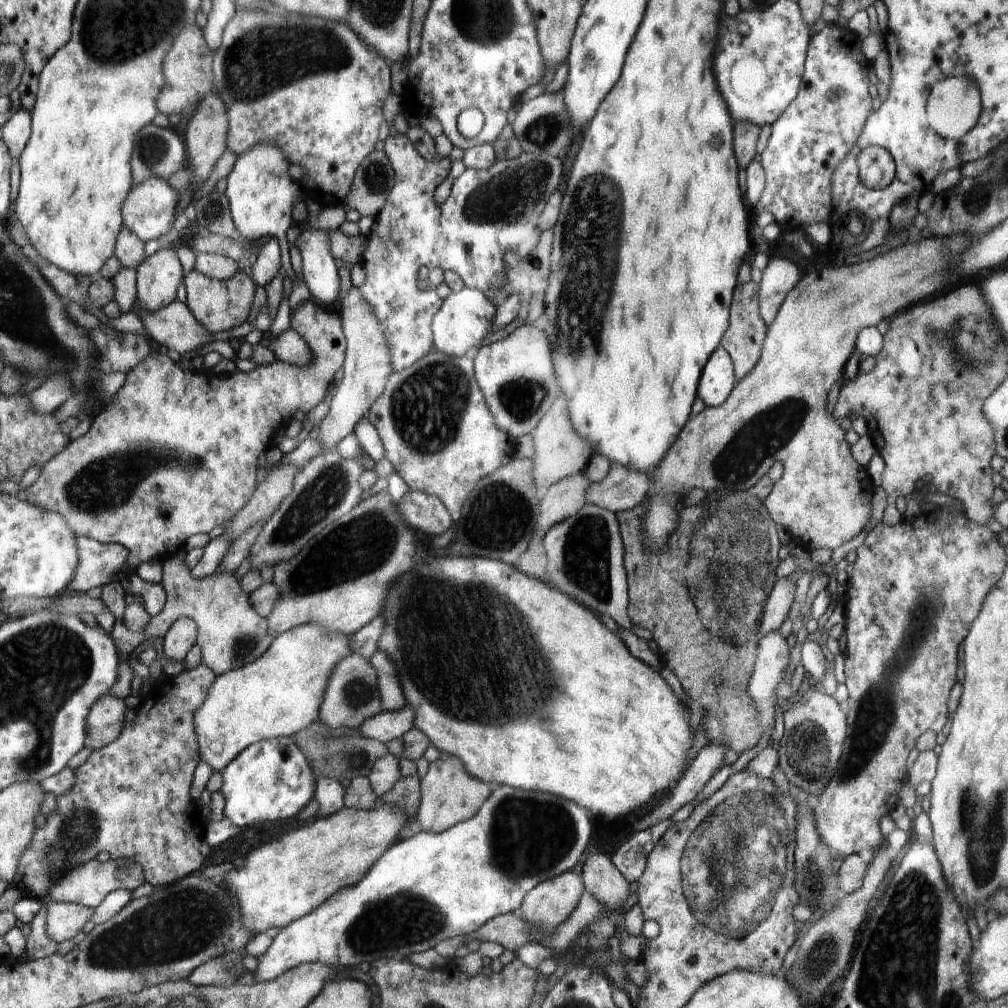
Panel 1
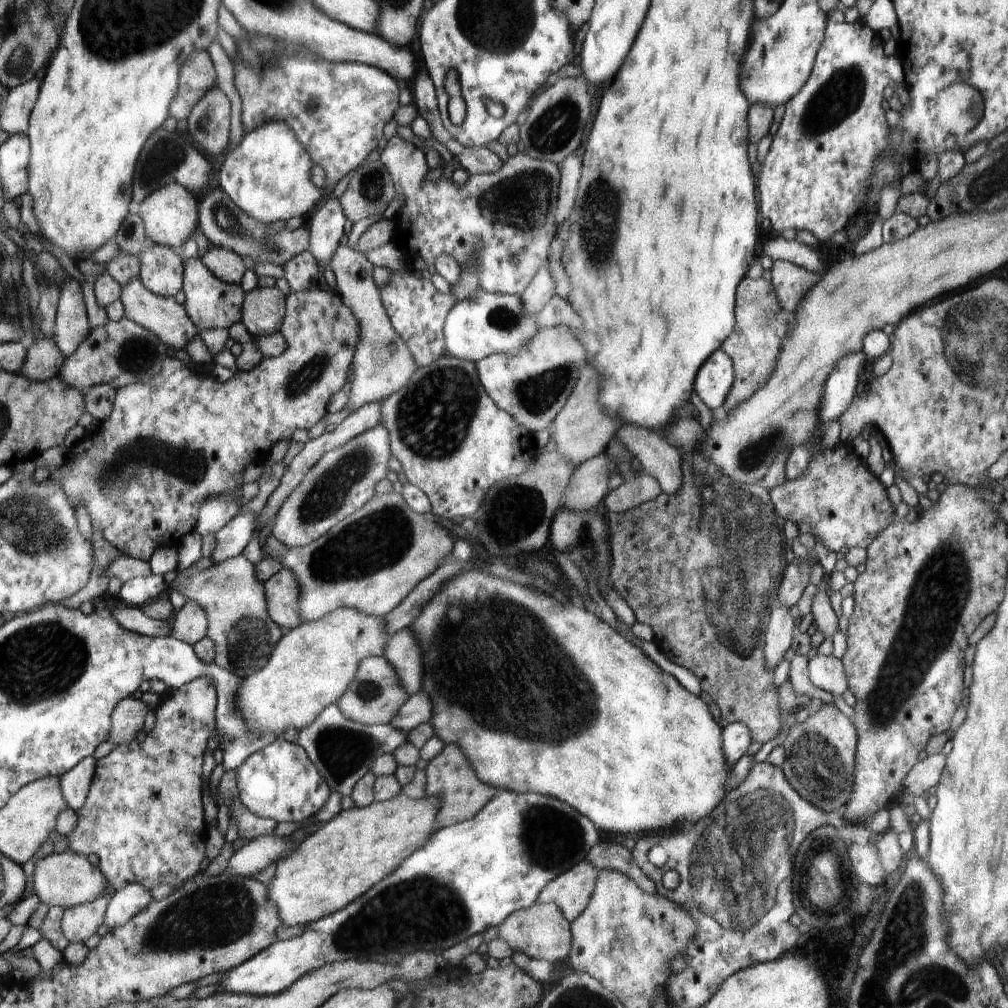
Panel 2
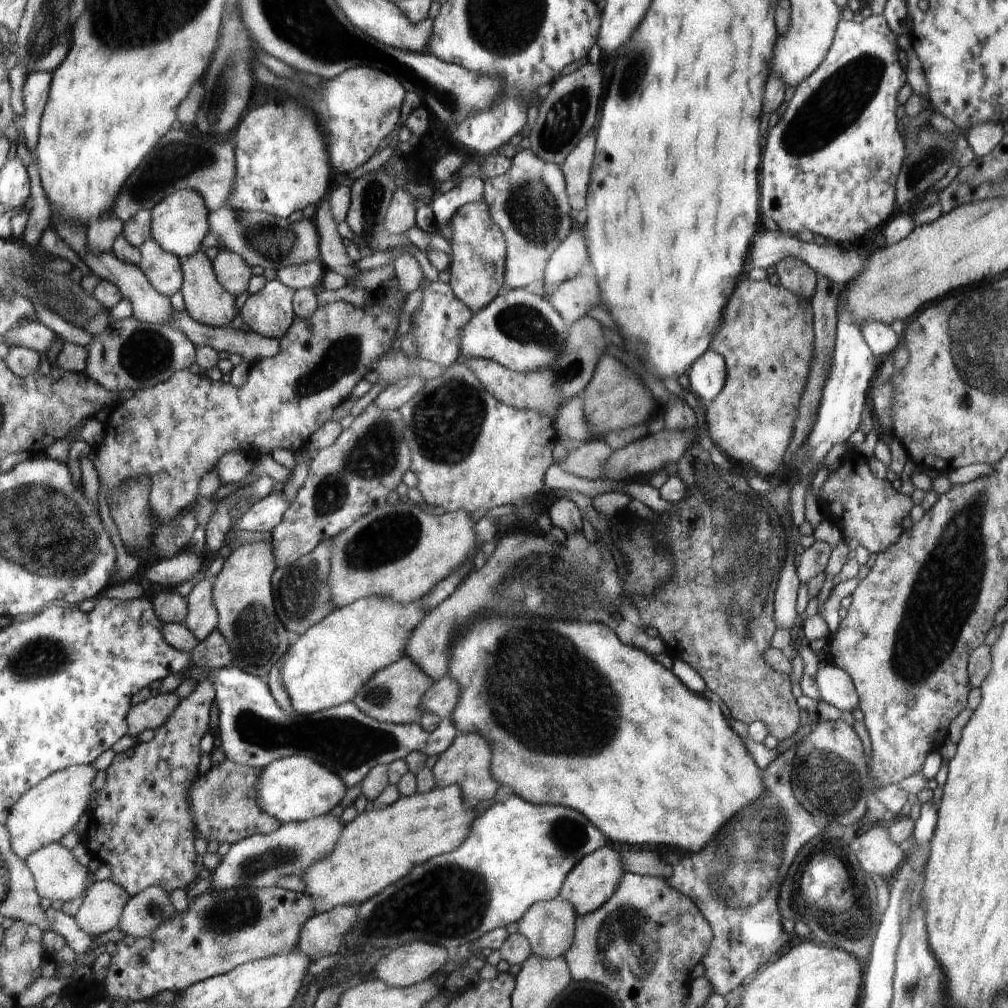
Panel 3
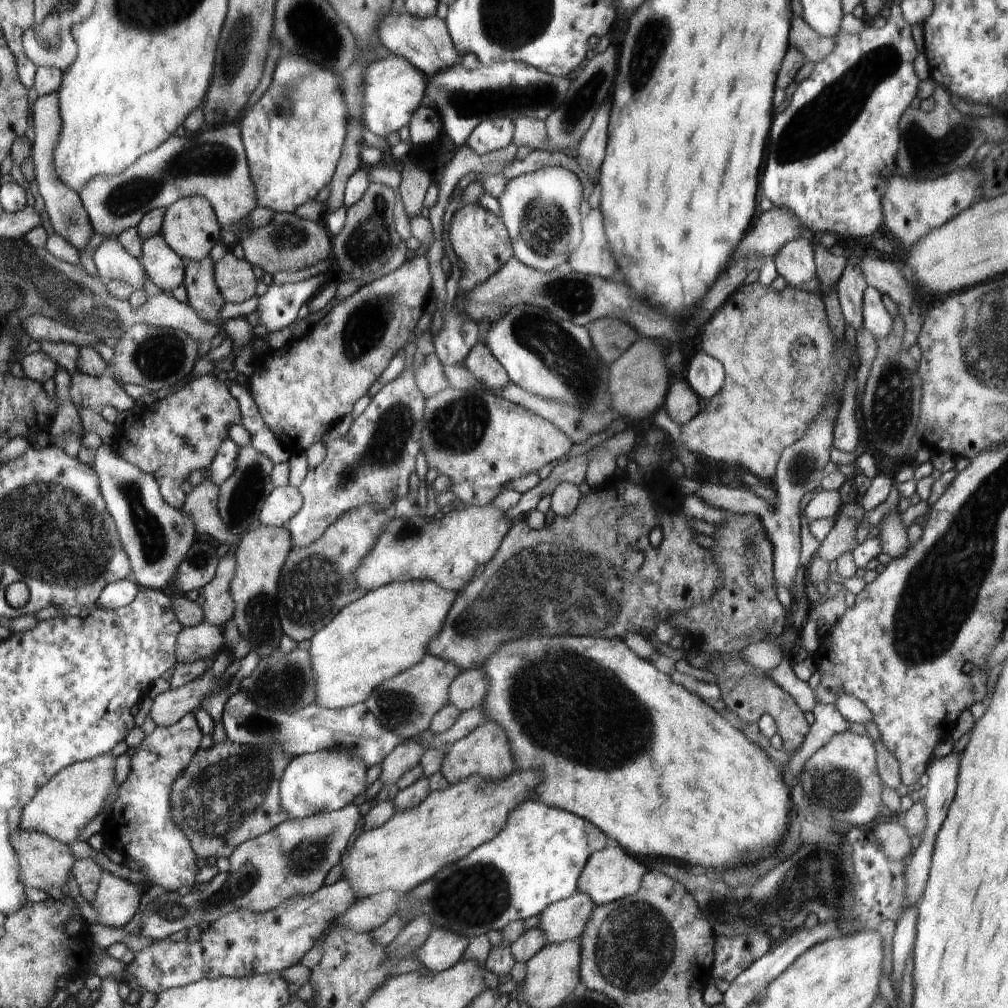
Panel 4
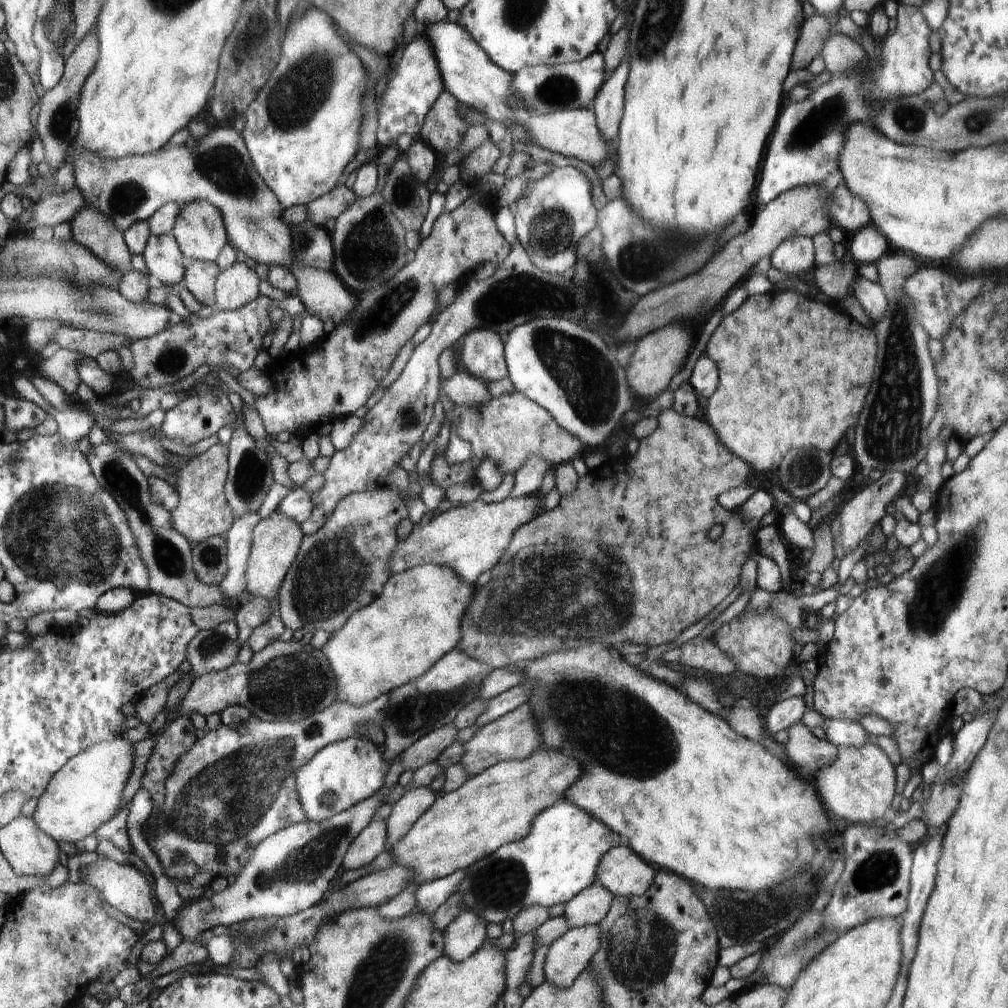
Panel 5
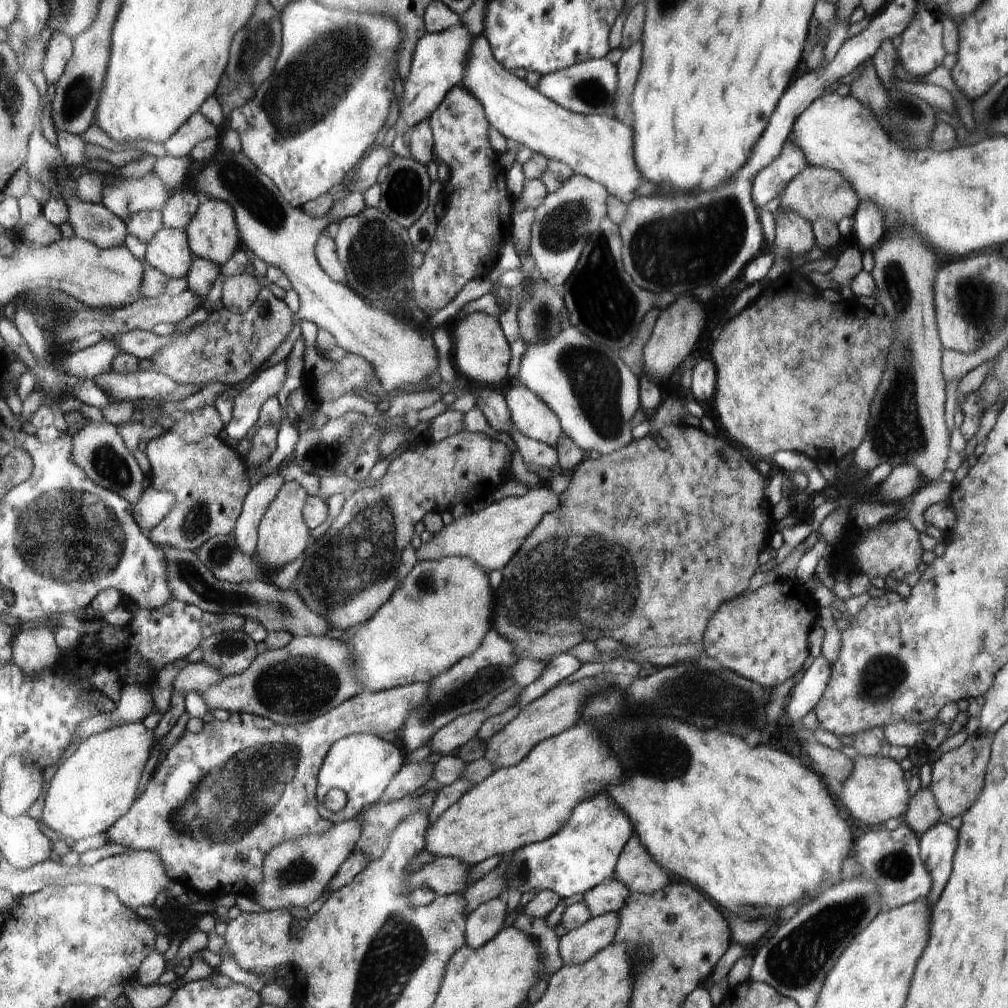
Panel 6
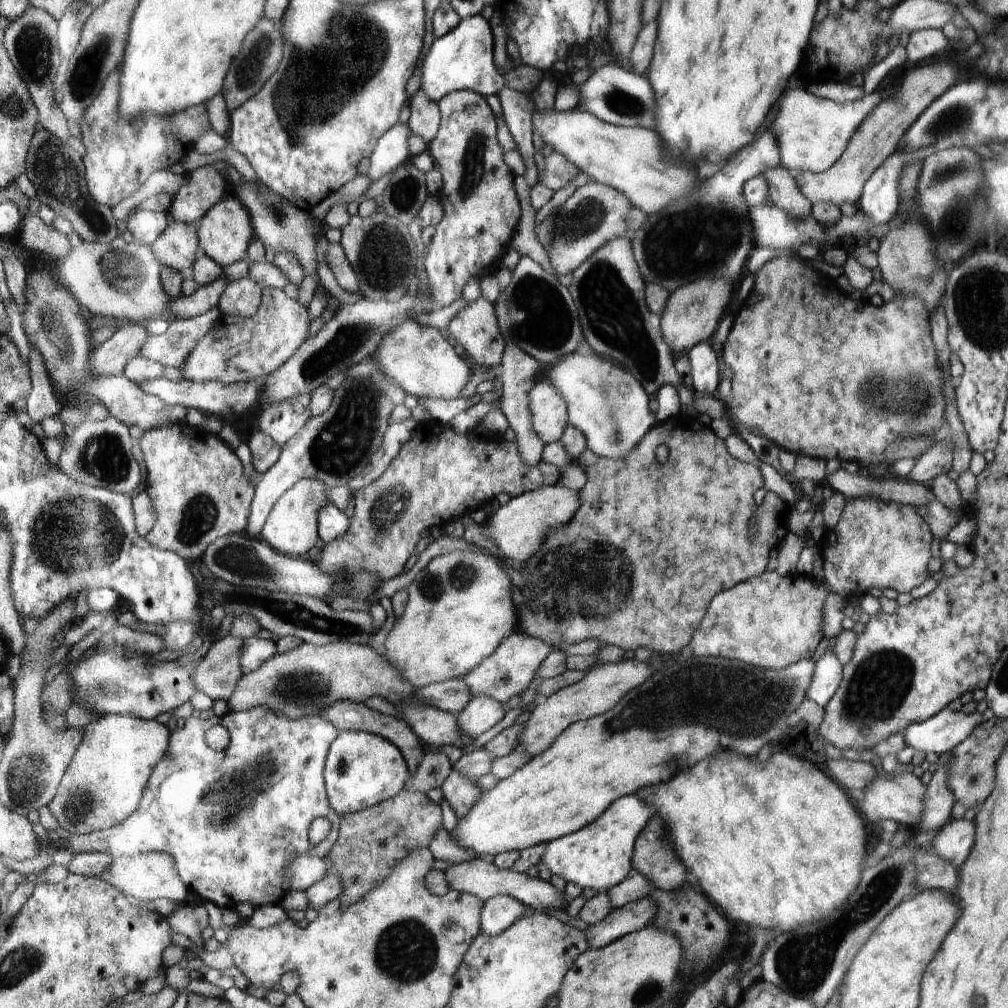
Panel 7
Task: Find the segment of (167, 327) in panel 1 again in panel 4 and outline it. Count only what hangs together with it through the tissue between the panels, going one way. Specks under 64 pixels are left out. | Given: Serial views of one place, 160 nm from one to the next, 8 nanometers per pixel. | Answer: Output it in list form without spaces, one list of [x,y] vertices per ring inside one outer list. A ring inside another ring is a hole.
[[[114,237],[103,240],[93,255],[97,274],[106,280],[123,280],[130,283],[135,290],[146,288],[148,276],[140,259],[131,255]]]

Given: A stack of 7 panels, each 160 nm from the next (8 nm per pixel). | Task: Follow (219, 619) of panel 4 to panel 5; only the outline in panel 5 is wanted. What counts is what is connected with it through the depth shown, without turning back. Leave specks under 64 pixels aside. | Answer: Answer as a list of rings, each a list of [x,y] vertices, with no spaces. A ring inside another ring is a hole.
[[[248,512],[248,514],[244,514],[244,516],[233,521],[232,528],[223,536],[227,544],[227,571],[223,581],[218,586],[223,590],[229,606],[237,606],[237,598],[244,590],[248,590],[247,566],[253,546],[253,530],[261,522],[261,519],[258,512]]]

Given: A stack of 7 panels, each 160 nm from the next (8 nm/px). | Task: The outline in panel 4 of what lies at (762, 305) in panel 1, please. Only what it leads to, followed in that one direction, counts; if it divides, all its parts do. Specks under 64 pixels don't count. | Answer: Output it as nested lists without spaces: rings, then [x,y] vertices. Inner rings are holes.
[[[798,236],[781,248],[773,261],[778,274],[785,278],[788,285],[809,293],[819,293],[821,284],[817,277],[813,249],[814,246],[806,237]]]

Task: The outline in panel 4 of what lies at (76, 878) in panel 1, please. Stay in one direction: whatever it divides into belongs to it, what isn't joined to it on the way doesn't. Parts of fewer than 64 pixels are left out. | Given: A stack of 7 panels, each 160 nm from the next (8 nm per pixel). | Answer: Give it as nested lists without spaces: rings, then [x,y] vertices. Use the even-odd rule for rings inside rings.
[[[20,826],[18,828],[10,832],[9,843],[17,854],[21,882],[28,888],[40,888],[44,891],[52,886],[61,887],[68,880],[70,870],[73,870],[74,855],[70,850],[71,845],[40,831],[29,831]]]

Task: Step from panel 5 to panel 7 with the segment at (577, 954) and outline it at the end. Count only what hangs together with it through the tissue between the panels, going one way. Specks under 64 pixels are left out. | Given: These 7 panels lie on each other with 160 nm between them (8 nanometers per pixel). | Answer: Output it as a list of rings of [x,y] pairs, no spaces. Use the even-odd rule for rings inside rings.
[[[642,898],[613,909],[604,920],[592,924],[584,930],[588,936],[588,949],[598,950],[623,938],[626,934],[648,927],[658,912],[656,900]]]

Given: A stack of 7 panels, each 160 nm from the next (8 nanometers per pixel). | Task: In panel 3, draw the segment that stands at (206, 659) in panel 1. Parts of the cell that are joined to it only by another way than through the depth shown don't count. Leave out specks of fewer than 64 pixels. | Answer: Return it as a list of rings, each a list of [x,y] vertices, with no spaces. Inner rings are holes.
[[[270,541],[245,544],[227,557],[213,586],[218,630],[229,642],[235,658],[232,666],[263,678],[267,678],[272,666],[289,647],[288,631],[277,614],[273,597],[272,578],[276,568],[274,547]]]

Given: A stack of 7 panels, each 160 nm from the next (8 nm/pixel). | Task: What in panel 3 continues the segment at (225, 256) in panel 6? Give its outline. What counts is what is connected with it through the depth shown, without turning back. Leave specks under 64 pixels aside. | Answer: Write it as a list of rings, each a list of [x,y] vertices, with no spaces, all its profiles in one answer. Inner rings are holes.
[[[180,189],[161,200],[151,212],[151,238],[170,254],[192,257],[201,250],[202,240],[208,234],[209,214],[202,195],[195,190]]]

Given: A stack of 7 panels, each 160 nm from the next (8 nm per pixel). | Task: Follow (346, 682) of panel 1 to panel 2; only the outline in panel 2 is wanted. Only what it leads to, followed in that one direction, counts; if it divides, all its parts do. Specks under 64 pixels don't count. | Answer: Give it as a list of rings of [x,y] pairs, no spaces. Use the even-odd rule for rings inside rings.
[[[368,657],[359,666],[358,674],[349,690],[336,702],[336,705],[350,720],[365,725],[385,725],[397,716],[408,700],[409,694],[401,685],[391,662],[386,657]]]

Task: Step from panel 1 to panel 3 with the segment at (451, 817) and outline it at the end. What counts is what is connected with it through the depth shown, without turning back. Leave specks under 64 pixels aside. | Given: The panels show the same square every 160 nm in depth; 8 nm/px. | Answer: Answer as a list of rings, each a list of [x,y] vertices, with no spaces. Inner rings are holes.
[[[462,733],[453,740],[453,743],[439,756],[433,768],[436,788],[444,788],[453,784],[461,786],[463,799],[473,809],[480,809],[491,803],[496,796],[499,782],[491,774],[491,746],[481,734]]]

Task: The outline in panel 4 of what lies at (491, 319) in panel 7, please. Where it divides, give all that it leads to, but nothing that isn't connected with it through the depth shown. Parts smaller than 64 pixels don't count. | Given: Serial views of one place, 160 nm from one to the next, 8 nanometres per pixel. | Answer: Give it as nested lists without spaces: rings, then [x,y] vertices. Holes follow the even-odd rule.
[[[480,341],[472,350],[463,365],[490,390],[499,394],[506,385],[510,384],[501,361],[493,354],[484,342]]]

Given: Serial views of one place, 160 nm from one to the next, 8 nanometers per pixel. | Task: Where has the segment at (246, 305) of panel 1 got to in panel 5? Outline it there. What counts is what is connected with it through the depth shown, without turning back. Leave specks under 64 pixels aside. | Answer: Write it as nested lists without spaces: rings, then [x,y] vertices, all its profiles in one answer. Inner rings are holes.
[[[190,259],[186,264],[187,273],[183,286],[188,288],[202,306],[210,306],[214,310],[214,280],[217,280],[218,266],[214,262],[196,259]]]

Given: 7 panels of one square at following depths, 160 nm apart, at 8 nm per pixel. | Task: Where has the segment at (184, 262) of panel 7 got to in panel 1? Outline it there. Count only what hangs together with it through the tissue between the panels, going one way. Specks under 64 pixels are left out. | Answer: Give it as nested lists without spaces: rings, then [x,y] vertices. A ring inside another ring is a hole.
[[[159,249],[136,268],[137,305],[154,312],[176,300],[176,288],[182,282],[182,262],[174,249]]]

